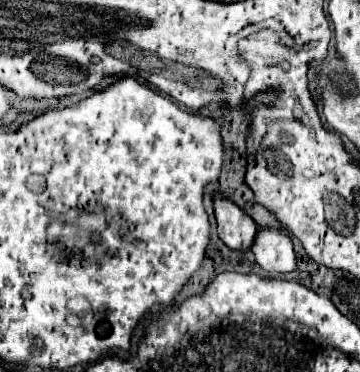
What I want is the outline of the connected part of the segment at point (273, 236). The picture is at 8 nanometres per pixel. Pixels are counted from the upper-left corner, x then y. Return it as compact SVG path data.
M259 228L251 248L255 262L267 272L287 274L295 270L295 252L291 238L281 228Z

